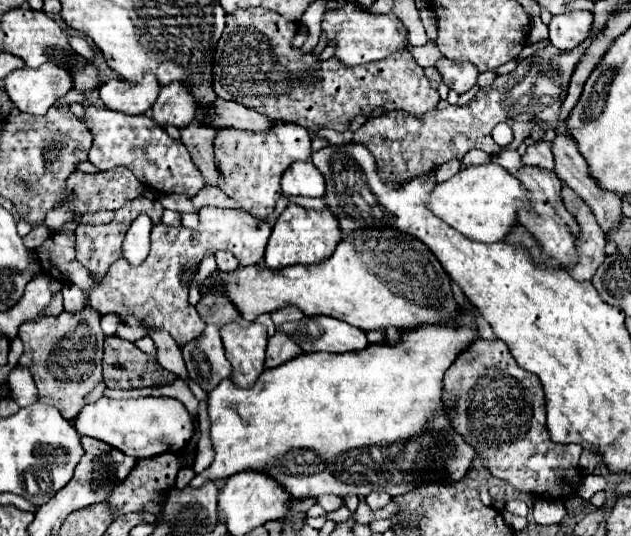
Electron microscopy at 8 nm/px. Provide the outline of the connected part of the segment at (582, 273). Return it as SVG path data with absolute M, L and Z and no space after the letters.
M563 181L561 197L563 197L563 203L567 205L567 211L573 213L581 225L581 237L577 241L579 263L575 265L575 269L571 269L571 275L577 281L587 281L593 277L593 273L605 259L605 243L607 243L605 233L595 221L595 215L591 213L587 203L581 201L581 197L573 189L569 189L565 181Z

